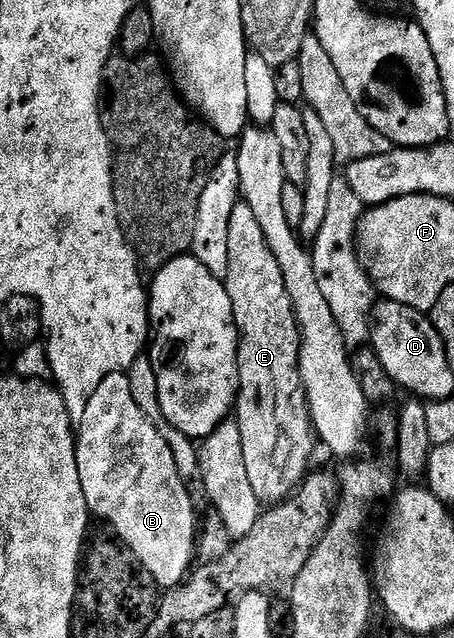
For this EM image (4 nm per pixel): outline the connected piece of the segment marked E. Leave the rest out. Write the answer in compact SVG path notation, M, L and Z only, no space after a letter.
M242 202L235 205L233 218L229 218L229 270L225 277L229 302L233 302L233 318L239 331L239 396L235 399L233 409L233 423L241 430L241 451L245 457L245 471L249 477L249 483L253 485L253 494L257 494L260 505L274 506L283 503L296 491L303 483L309 472L307 463L311 460L311 455L317 449L317 437L315 427L311 425L311 411L307 405L307 395L305 386L301 378L299 369L299 323L293 310L293 302L289 298L289 290L285 290L285 278L281 274L281 266L277 266L277 258L273 258L273 250L269 250L269 242L265 242L265 234L261 231L261 225L253 215L253 210Z

